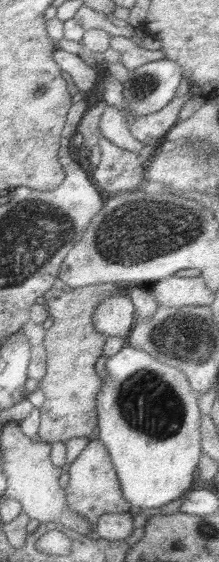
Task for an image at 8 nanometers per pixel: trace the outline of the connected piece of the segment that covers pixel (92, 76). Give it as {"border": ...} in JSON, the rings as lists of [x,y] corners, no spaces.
{"border":[[[55,50],[53,52],[53,62],[57,62],[59,70],[69,74],[73,84],[77,86],[79,92],[87,92],[93,88],[93,82],[97,80],[97,74],[95,74],[95,68],[89,68],[87,62],[83,62],[81,56],[75,56],[71,52],[65,52],[65,50]]]}

